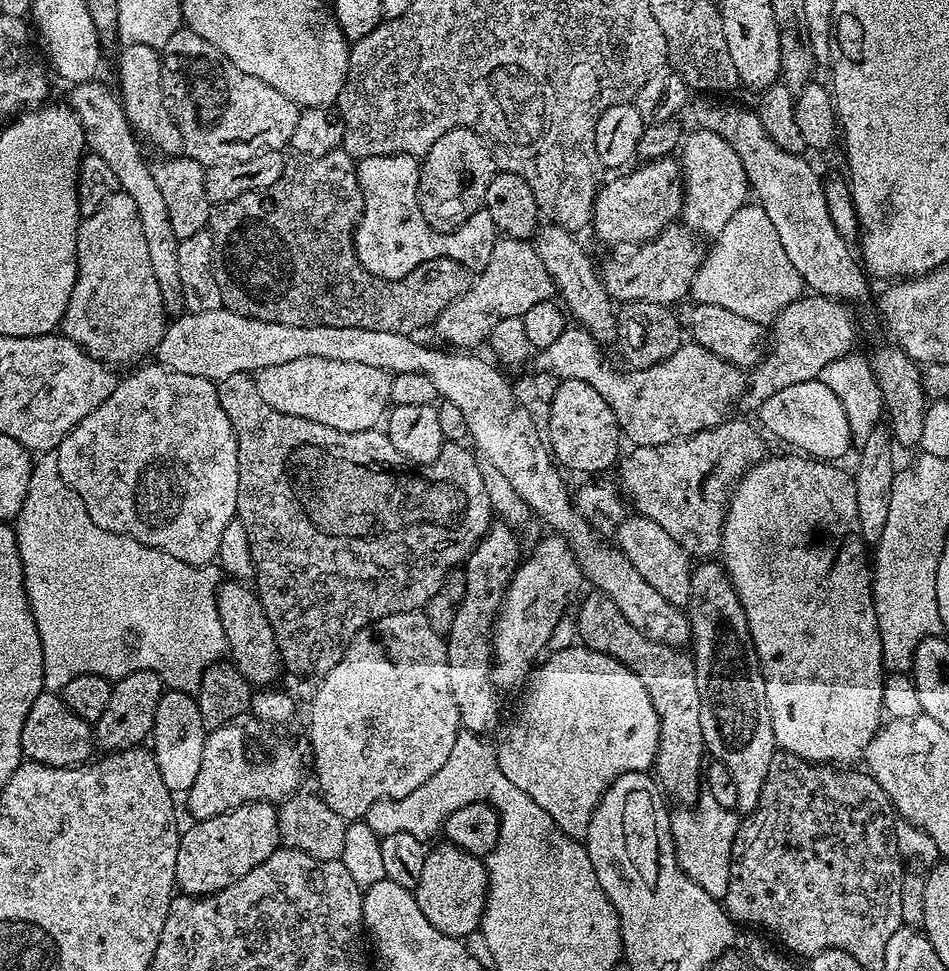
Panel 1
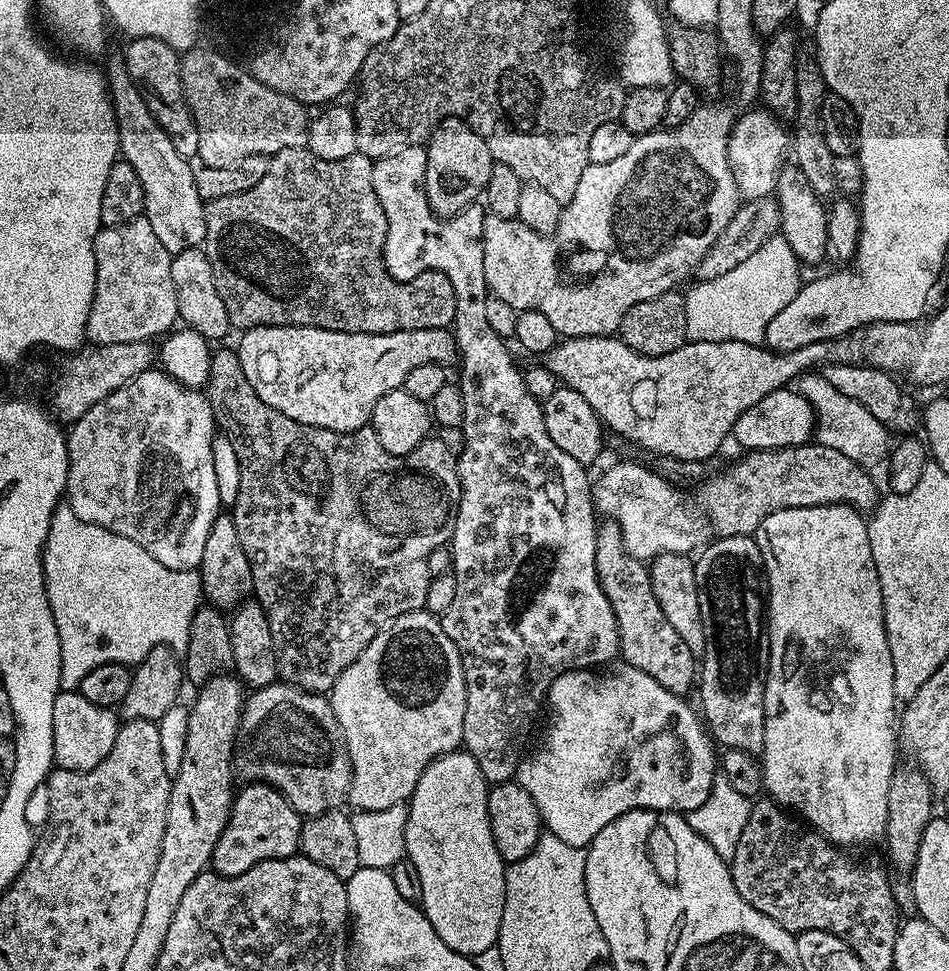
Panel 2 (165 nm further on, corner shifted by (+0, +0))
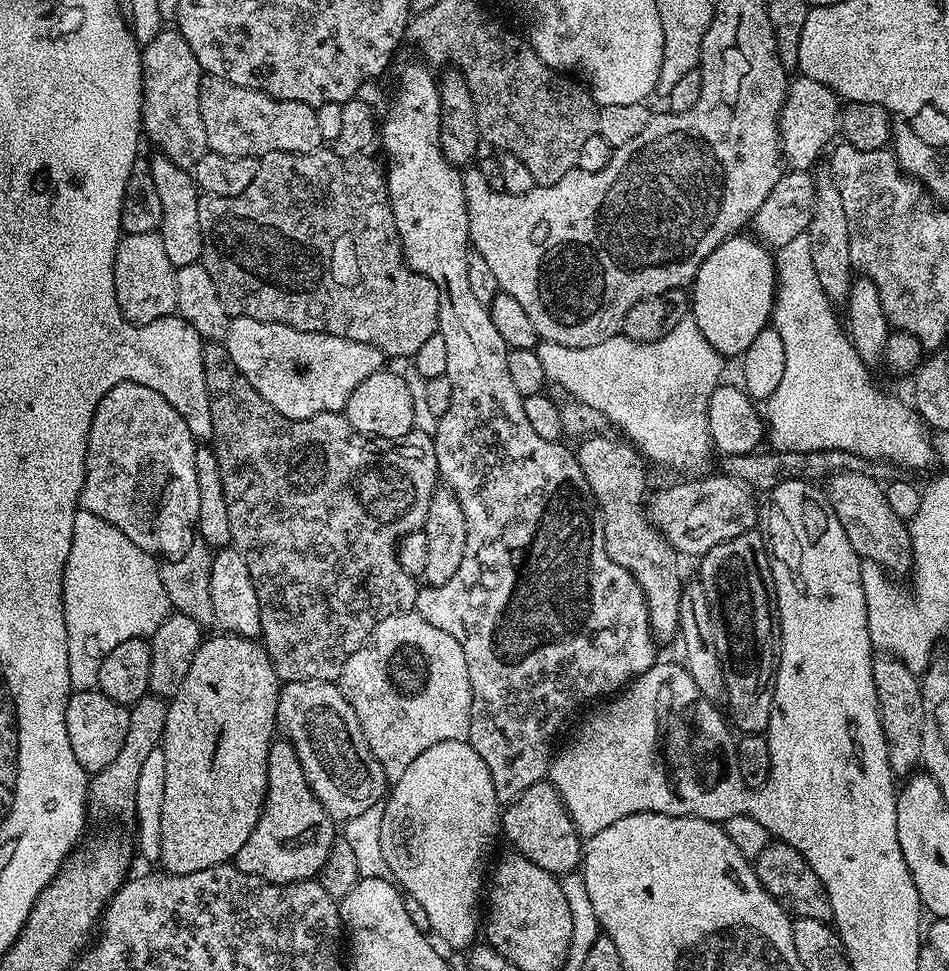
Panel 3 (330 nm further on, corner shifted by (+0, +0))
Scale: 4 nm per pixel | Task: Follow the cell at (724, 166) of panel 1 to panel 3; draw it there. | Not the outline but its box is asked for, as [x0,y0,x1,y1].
[780,75,841,172]

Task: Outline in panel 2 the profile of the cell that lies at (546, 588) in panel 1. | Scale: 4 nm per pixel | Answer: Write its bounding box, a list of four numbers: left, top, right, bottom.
[592,464,709,562]

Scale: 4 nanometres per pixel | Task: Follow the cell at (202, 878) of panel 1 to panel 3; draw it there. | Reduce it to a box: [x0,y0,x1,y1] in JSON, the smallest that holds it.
[234,739,338,884]

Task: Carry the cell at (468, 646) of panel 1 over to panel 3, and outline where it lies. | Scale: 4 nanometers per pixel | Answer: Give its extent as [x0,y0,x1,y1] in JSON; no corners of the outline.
[382,63,658,806]

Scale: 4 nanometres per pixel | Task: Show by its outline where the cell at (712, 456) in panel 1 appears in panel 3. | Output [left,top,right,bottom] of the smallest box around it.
[826,472,912,577]

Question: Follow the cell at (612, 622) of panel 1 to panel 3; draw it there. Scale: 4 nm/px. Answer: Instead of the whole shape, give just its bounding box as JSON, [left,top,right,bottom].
[575,434,686,642]

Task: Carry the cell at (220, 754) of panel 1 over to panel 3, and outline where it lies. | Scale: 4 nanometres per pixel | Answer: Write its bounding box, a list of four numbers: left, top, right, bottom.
[276,680,390,821]

